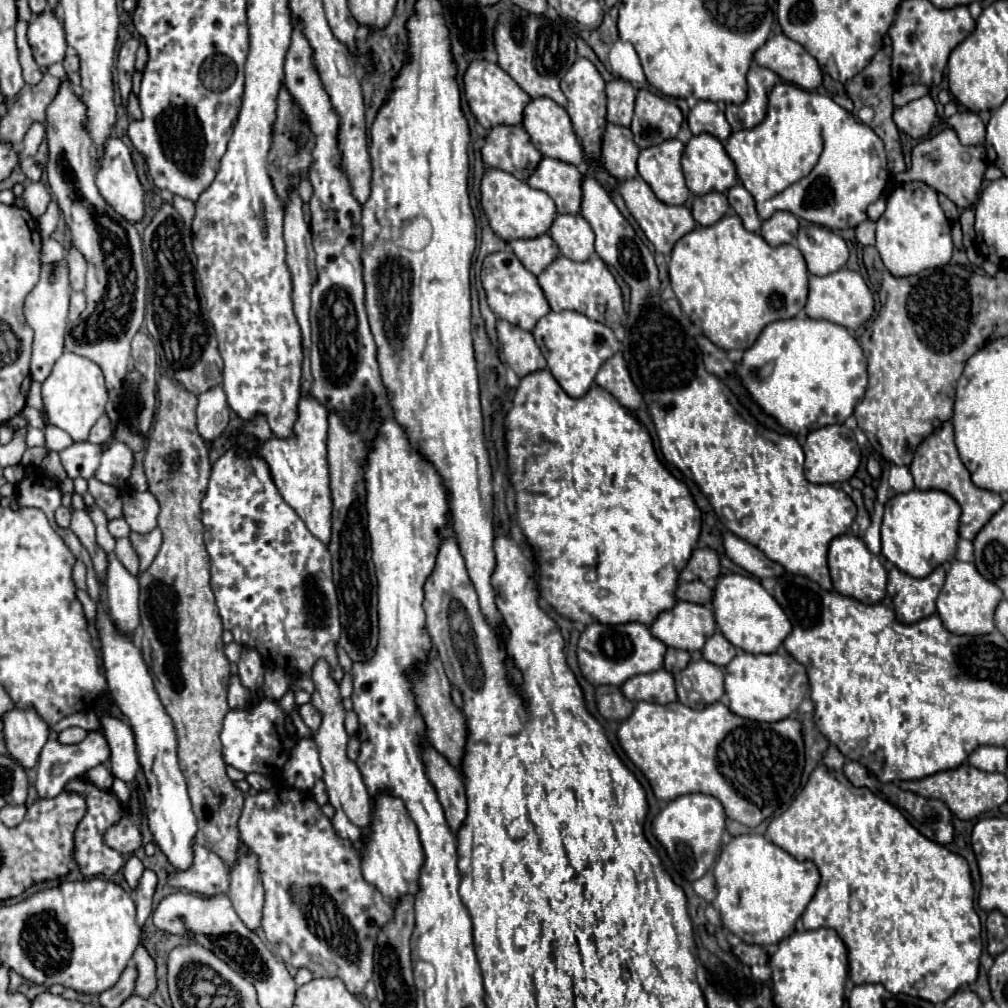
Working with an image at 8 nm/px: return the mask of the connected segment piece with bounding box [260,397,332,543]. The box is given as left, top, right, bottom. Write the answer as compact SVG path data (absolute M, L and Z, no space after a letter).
M302 397L298 401L298 419L294 423L292 435L286 439L272 437L260 447L260 455L268 461L272 479L280 495L298 513L308 531L322 543L330 543L332 537L332 495L326 461L326 431L328 409L314 397Z

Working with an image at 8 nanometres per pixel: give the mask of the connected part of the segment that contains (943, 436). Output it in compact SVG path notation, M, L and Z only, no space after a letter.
M946 421L938 431L934 431L932 435L928 435L916 449L912 465L910 465L910 473L914 477L914 485L916 489L940 489L946 491L948 495L952 495L958 505L962 507L962 515L960 515L960 537L964 539L974 539L976 533L984 527L984 523L1002 507L1002 499L998 493L980 489L972 483L968 469L962 465L956 445L954 445L954 429L952 423Z

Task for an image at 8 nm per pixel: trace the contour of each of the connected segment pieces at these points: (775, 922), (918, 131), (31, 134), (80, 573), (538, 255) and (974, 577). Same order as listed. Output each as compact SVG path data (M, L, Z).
M756 833L732 837L730 843L722 847L718 861L712 869L712 875L716 879L716 891L718 891L712 901L712 907L720 913L722 925L730 933L738 935L742 941L754 945L776 945L780 939L784 939L784 935L790 935L794 931L796 919L804 913L820 881L818 869L812 861L796 861L784 849L780 849L772 841L766 841L764 835Z
M920 97L916 101L910 101L906 105L906 109L904 107L896 107L894 109L894 123L898 125L900 131L904 131L910 137L928 135L930 127L936 123L934 103L926 103L924 105L924 101L932 101L932 99L930 97Z
M34 123L34 125L30 127L30 131L26 133L26 139L22 141L22 151L20 151L22 157L34 155L34 153L38 151L42 139L44 139L44 125L42 125L42 123Z
M76 561L76 565L74 565L74 583L78 589L86 591L86 567L82 561Z
M548 233L532 237L532 239L514 239L510 241L512 251L522 261L522 265L532 271L534 275L540 275L554 259L556 259L556 243Z
M952 561L952 567L946 575L946 583L936 599L938 615L944 623L944 627L958 635L986 635L994 631L994 609L1002 601L1002 591L984 579L974 563L964 561Z

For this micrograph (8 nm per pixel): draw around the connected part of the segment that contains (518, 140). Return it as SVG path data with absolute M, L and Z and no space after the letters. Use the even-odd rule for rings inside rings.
M520 125L492 127L482 147L482 161L488 167L500 167L522 181L528 179L540 159L542 153L530 143L528 133Z

